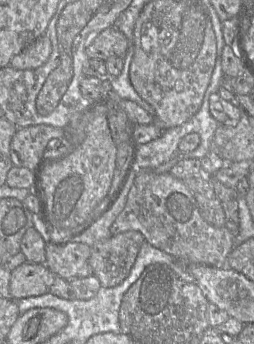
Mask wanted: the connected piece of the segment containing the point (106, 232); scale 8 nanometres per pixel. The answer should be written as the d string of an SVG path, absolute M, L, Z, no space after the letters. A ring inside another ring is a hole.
M135 168L129 174L118 197L111 206L99 218L94 220L87 230L82 233L77 233L77 235L72 238L72 241L81 242L91 247L94 243L107 239L112 235L110 227L124 209L128 193L134 183L138 171L139 170Z

